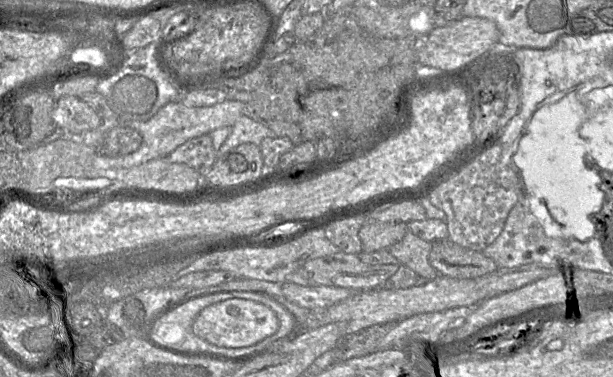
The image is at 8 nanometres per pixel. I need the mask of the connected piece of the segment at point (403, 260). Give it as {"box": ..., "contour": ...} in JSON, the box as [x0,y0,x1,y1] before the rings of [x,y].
{"box":[388,231,438,281],"contour":[[[409,231],[388,250],[399,264],[413,270],[422,281],[430,280],[438,274],[429,262],[431,242],[425,241]]]}

